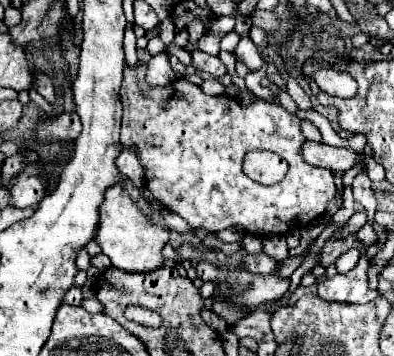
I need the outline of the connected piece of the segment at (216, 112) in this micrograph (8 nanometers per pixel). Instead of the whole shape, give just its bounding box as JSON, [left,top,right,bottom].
[121,61,335,235]

